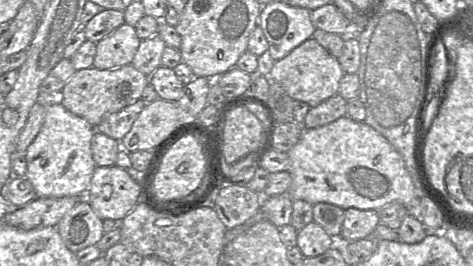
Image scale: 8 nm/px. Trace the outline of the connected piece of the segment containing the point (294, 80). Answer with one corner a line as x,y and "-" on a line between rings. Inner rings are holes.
310,38
294,48
287,56
275,61
266,77
270,81
278,82
293,100
316,107
338,94
340,81
344,74
338,59
333,57
315,39

